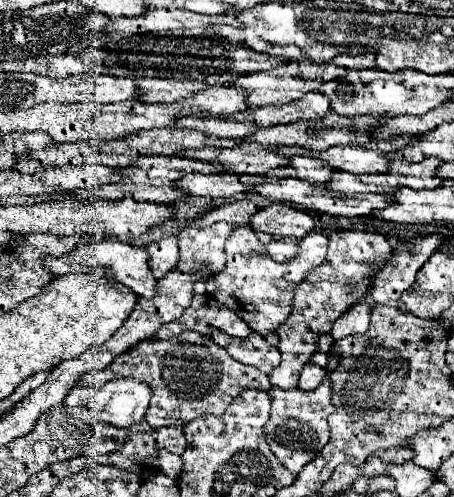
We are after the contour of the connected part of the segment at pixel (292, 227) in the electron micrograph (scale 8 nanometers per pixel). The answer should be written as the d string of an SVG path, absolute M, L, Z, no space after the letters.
M271 204L263 210L257 210L251 218L255 232L305 238L315 228L315 218L309 212L291 208L287 204Z

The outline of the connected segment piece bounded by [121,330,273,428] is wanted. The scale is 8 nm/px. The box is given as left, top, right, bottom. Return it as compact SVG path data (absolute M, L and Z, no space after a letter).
M185 330L171 340L143 340L135 348L121 354L123 356L123 378L145 380L151 386L153 396L147 408L145 420L155 426L179 426L201 416L223 416L227 406L243 390L255 388L271 392L269 376L257 368L239 364L227 352L217 346L207 336Z

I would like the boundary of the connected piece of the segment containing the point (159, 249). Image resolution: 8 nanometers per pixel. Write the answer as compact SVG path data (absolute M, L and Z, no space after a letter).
M163 238L157 244L149 244L147 252L151 254L151 270L155 280L161 280L167 272L171 272L179 262L179 248L177 238Z

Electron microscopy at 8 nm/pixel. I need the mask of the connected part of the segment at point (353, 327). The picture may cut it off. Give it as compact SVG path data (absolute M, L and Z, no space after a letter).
M357 304L351 312L345 312L339 320L335 320L331 336L333 340L341 340L351 334L365 334L369 328L369 308L367 304Z

